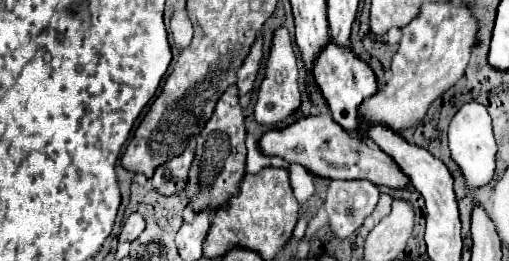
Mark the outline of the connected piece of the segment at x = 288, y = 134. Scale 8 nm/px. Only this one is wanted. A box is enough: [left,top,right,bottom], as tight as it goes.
[260,114,408,188]

